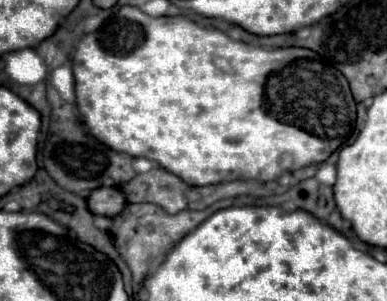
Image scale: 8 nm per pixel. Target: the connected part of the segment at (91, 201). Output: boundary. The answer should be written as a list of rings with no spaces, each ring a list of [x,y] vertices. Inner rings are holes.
[[[95,188],[91,190],[91,194],[87,196],[87,206],[93,214],[101,214],[101,216],[115,216],[117,212],[121,212],[121,208],[127,204],[125,196],[121,194],[119,188]]]

